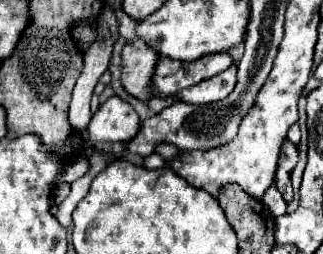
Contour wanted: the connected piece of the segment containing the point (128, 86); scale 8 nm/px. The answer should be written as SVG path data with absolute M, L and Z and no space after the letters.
M129 39L121 51L121 83L123 89L147 103L157 93L153 91L153 67L159 55L143 39Z

